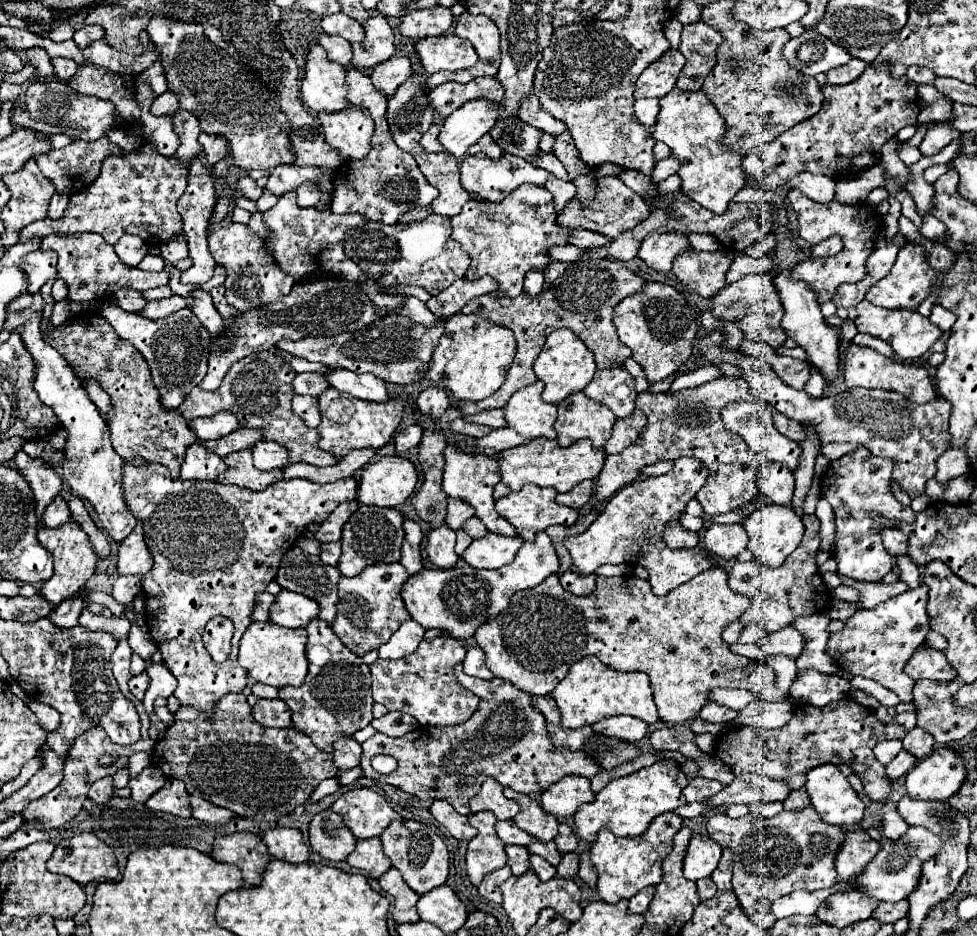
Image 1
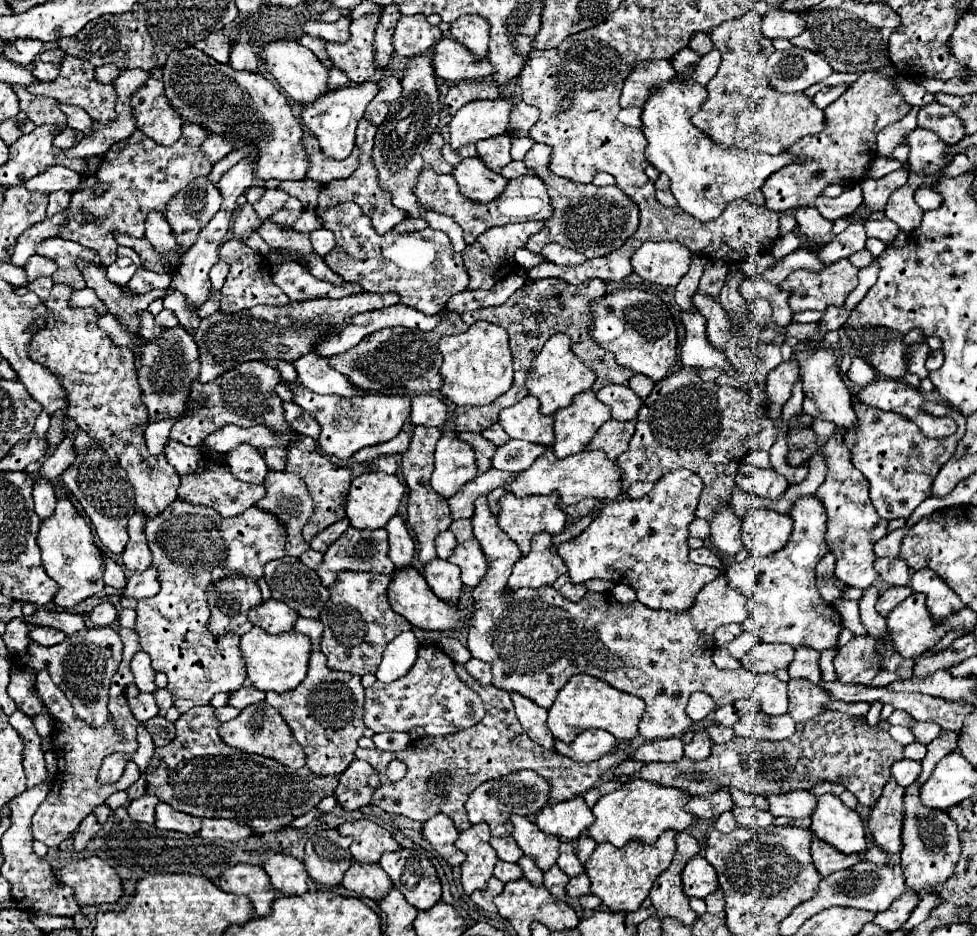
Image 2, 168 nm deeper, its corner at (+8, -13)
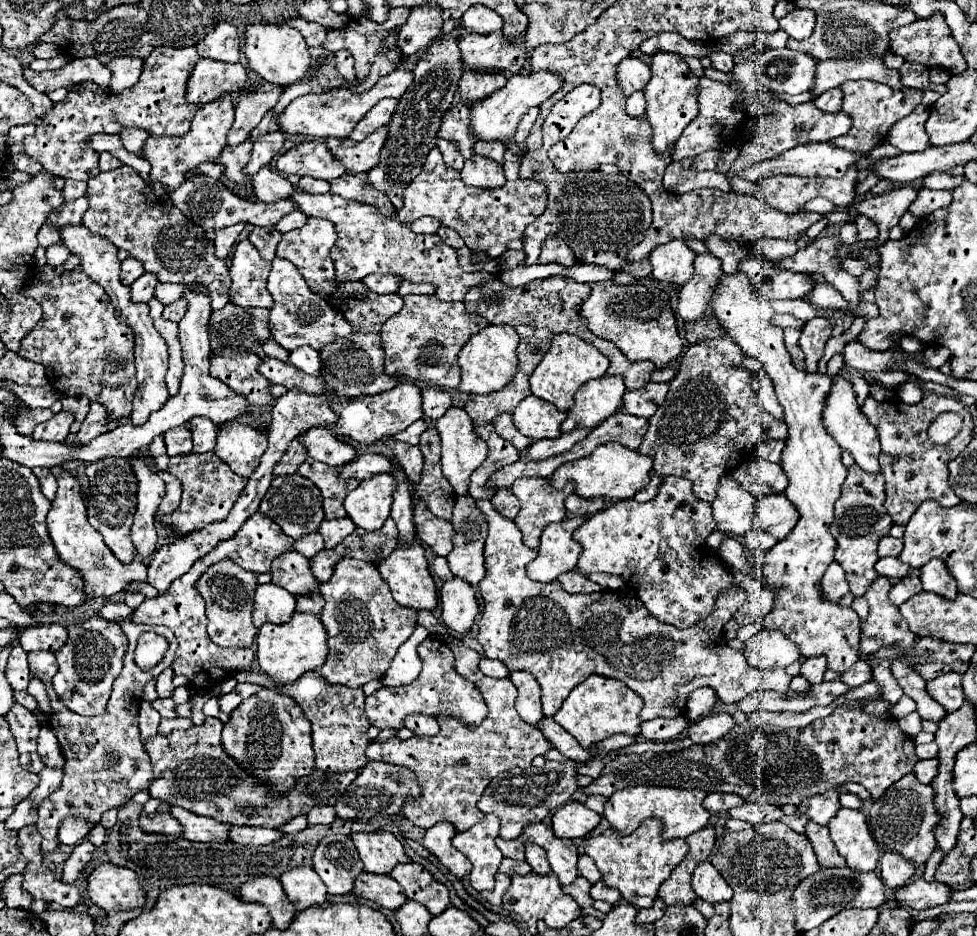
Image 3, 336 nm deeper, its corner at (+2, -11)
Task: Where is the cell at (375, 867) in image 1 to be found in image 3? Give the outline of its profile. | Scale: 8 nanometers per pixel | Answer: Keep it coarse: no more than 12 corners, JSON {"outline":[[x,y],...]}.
{"outline":[[359,874],[353,894],[387,910],[407,902],[391,876]]}

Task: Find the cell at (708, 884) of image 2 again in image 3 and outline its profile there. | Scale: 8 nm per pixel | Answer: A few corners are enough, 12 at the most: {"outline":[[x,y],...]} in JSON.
{"outline":[[711,862],[693,872],[697,898],[709,904],[729,902],[731,888]]}

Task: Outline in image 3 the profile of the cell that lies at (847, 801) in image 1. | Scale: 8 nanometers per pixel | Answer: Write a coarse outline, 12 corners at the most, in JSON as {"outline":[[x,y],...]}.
{"outline":[[841,808],[827,824],[847,866],[873,872],[879,848],[861,810]]}

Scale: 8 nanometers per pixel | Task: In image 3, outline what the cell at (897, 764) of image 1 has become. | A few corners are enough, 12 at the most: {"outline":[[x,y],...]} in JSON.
{"outline":[[919,760],[915,776],[921,784],[937,776],[937,760]]}

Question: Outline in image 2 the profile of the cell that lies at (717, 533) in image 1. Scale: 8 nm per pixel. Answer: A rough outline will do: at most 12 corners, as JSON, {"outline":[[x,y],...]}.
{"outline":[[719,506],[709,542],[725,556],[743,548],[741,522]]}

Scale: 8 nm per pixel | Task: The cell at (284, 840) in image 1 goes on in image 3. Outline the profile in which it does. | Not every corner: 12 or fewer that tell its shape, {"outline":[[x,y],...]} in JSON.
{"outline":[[309,866],[287,870],[281,884],[297,912],[327,902]]}

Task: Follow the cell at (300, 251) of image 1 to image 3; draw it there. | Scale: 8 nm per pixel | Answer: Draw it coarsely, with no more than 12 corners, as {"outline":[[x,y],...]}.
{"outline":[[263,166],[249,176],[265,204],[289,198],[293,184]]}

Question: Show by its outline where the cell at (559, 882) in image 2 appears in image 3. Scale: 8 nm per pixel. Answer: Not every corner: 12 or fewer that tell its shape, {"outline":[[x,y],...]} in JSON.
{"outline":[[579,876],[563,886],[581,908],[593,906],[589,884]]}

